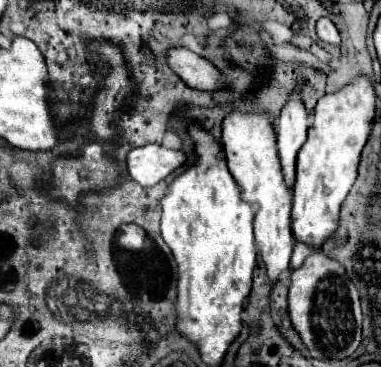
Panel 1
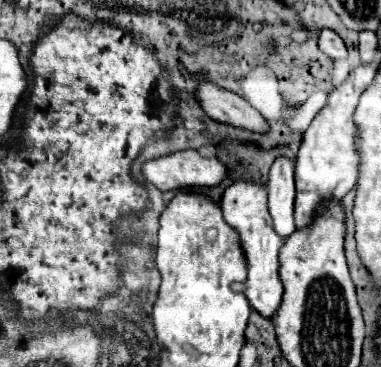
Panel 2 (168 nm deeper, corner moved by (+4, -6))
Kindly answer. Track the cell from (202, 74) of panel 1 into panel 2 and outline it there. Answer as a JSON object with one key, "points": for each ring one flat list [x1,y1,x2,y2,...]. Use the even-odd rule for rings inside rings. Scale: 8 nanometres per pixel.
{"points":[[204,80,196,88,196,98,202,106,202,110,218,120,218,122,228,122,234,126,242,126,254,132,266,132,268,124,262,118,262,114,252,108,242,96,234,94,232,90,220,88,218,84]]}

